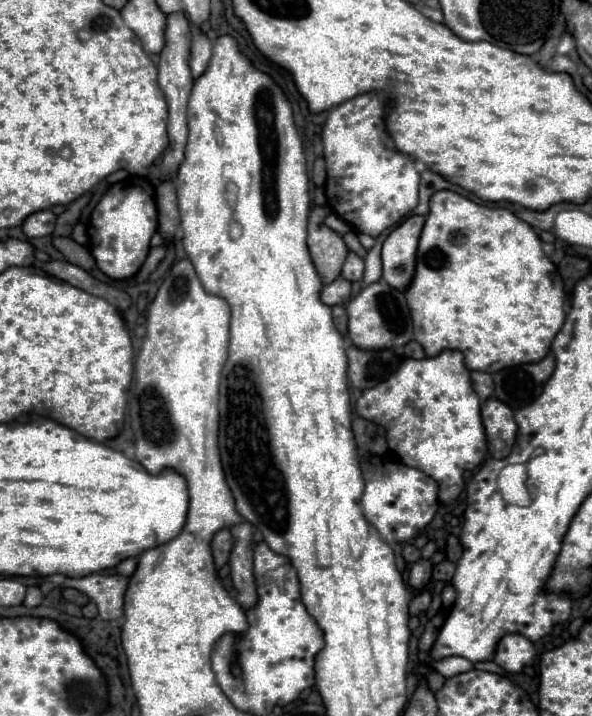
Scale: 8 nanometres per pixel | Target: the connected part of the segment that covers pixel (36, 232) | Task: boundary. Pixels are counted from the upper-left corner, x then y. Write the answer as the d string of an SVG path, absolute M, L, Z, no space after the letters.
M39 211L33 213L31 217L27 217L27 221L23 223L23 233L33 239L33 237L45 237L51 235L55 229L55 213L53 211Z

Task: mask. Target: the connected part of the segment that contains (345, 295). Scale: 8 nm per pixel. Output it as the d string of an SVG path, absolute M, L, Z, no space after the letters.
M343 277L335 279L331 285L325 285L321 291L321 301L329 307L333 305L343 305L349 301L351 295L351 283L343 281Z

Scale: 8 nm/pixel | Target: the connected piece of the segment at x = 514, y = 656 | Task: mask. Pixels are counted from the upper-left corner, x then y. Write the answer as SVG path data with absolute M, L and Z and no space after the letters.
M505 635L495 653L495 663L507 673L521 673L525 665L531 665L535 659L533 643L523 635Z

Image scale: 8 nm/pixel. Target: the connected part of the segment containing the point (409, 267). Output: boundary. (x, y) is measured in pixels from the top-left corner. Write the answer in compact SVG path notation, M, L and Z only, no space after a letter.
M413 215L389 233L383 243L383 279L399 291L405 291L415 275L417 245L425 217Z

